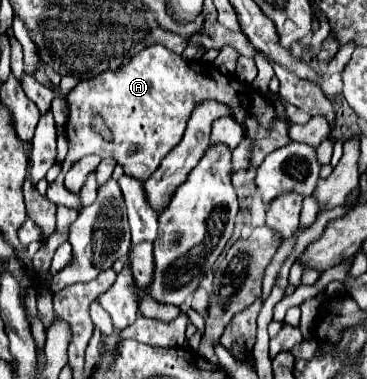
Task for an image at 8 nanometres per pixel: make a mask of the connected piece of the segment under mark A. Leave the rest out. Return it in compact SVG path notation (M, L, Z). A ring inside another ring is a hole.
M153 45L137 53L127 65L119 67L117 71L105 71L89 81L79 81L67 95L67 123L65 123L65 137L69 143L69 153L65 157L61 175L55 183L47 189L47 199L55 205L65 207L79 207L79 197L65 189L63 179L65 173L85 155L99 155L101 159L119 159L117 161L123 169L131 171L135 179L149 179L149 175L159 167L163 157L183 139L189 115L197 105L203 101L217 101L225 103L231 109L231 117L243 127L245 137L253 141L251 145L251 167L259 167L265 155L271 151L285 147L291 143L289 139L289 125L277 119L275 105L257 89L253 89L253 103L251 103L251 89L243 83L237 83L231 75L221 75L213 63L199 63L199 61L185 61L177 53L169 51L167 47ZM95 115L101 115L113 133L113 141L107 143L91 129L91 121Z

